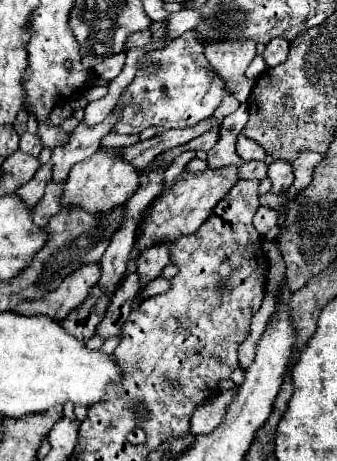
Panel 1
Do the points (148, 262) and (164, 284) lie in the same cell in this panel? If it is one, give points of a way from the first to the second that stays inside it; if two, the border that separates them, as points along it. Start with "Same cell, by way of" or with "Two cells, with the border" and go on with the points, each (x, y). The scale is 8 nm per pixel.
Two cells, with the border (139, 291), (142, 292), (149, 282), (152, 282), (153, 280), (161, 276)

